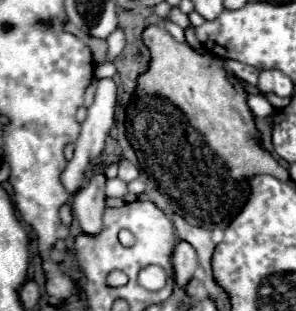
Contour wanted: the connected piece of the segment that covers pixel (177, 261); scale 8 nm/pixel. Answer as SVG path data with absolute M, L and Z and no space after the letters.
M179 241L175 245L173 267L175 267L177 285L185 287L187 281L193 277L193 269L195 269L195 249L187 241Z

